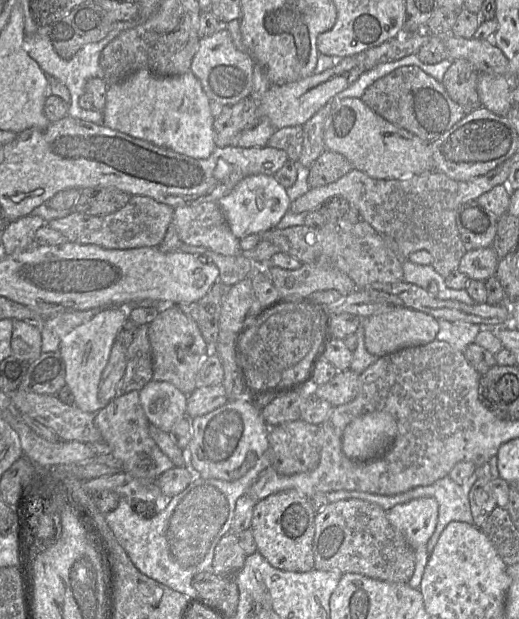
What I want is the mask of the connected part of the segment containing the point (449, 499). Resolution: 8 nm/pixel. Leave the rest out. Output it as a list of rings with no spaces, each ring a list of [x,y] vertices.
[[[486,464],[483,467],[476,467],[472,476],[468,478],[467,480],[465,480],[462,484],[457,484],[450,478],[450,476],[446,476],[436,481],[432,485],[416,487],[405,493],[392,495],[392,496],[378,495],[378,494],[358,492],[358,491],[340,490],[340,491],[327,493],[327,497],[328,497],[328,502],[331,502],[331,503],[334,501],[339,501],[339,500],[361,499],[367,502],[377,504],[381,508],[383,508],[385,511],[390,510],[392,507],[394,507],[397,504],[407,503],[414,499],[425,498],[425,497],[435,498],[438,502],[439,512],[438,512],[438,521],[437,521],[436,530],[427,543],[427,551],[429,554],[431,554],[438,542],[438,539],[441,533],[450,522],[459,521],[459,522],[465,522],[470,525],[475,525],[474,519],[472,517],[471,509],[470,509],[469,492],[473,484],[476,482],[476,480],[483,476],[486,476],[487,478],[491,477],[490,468],[488,464]]]

